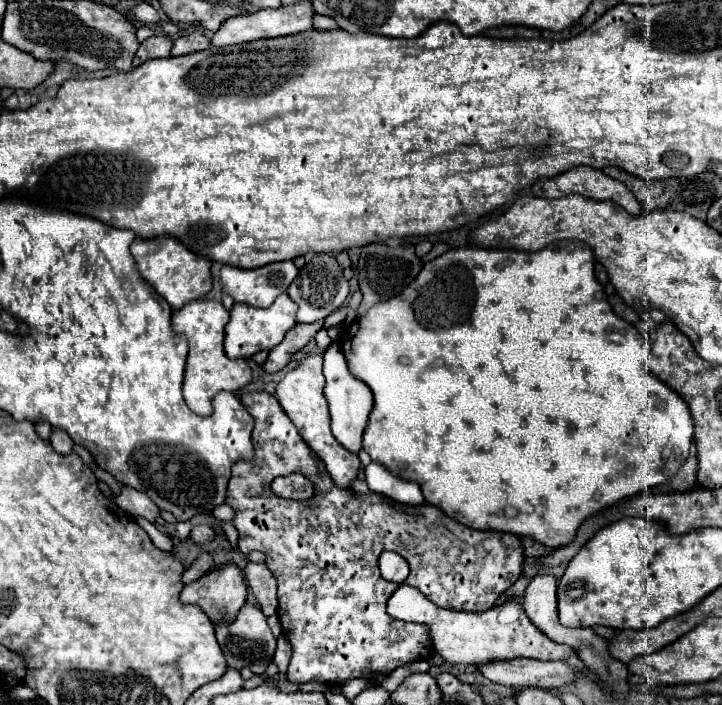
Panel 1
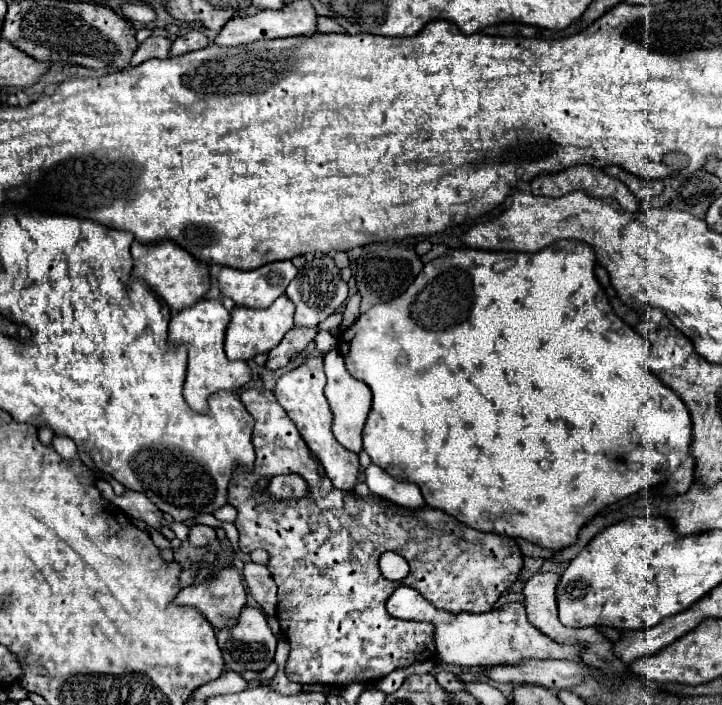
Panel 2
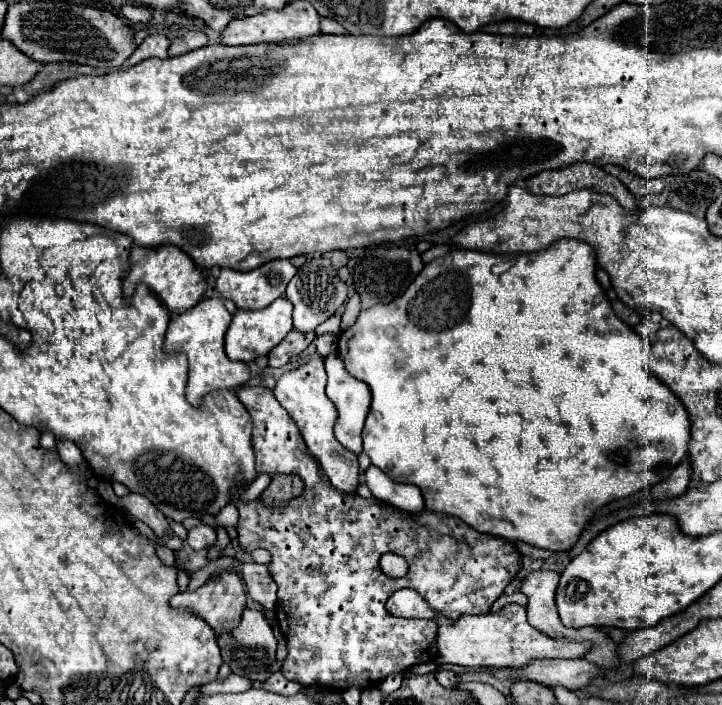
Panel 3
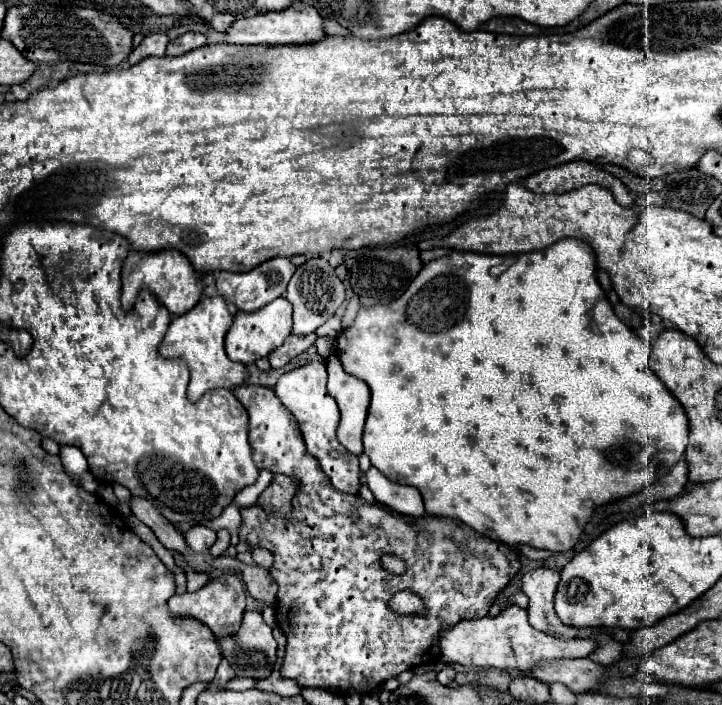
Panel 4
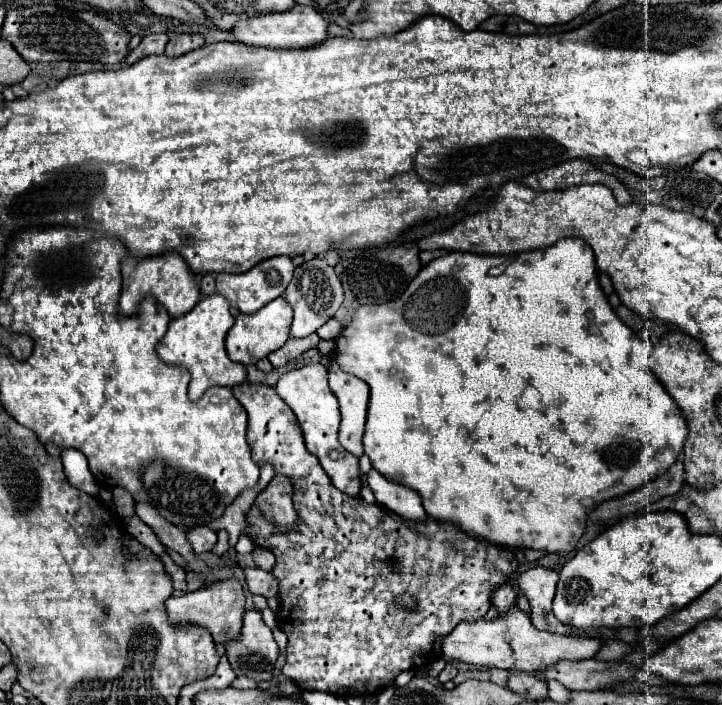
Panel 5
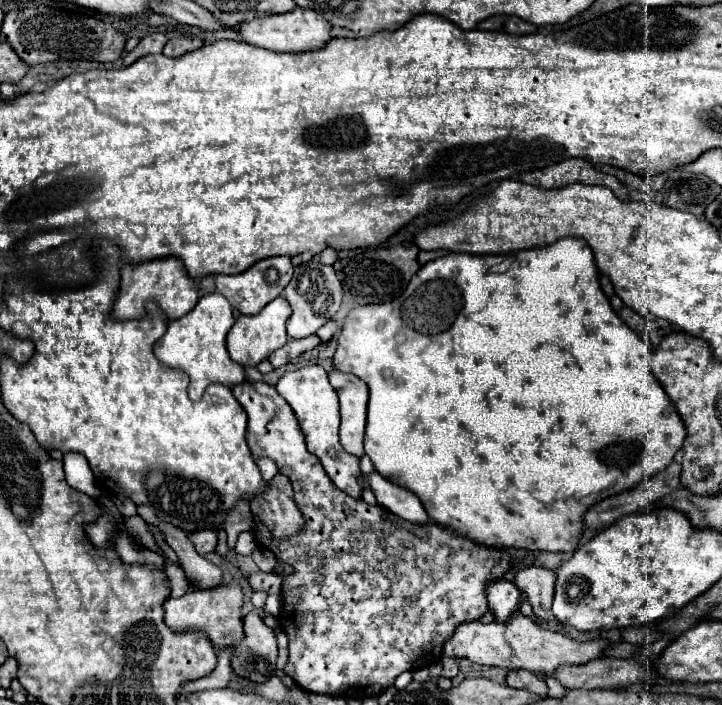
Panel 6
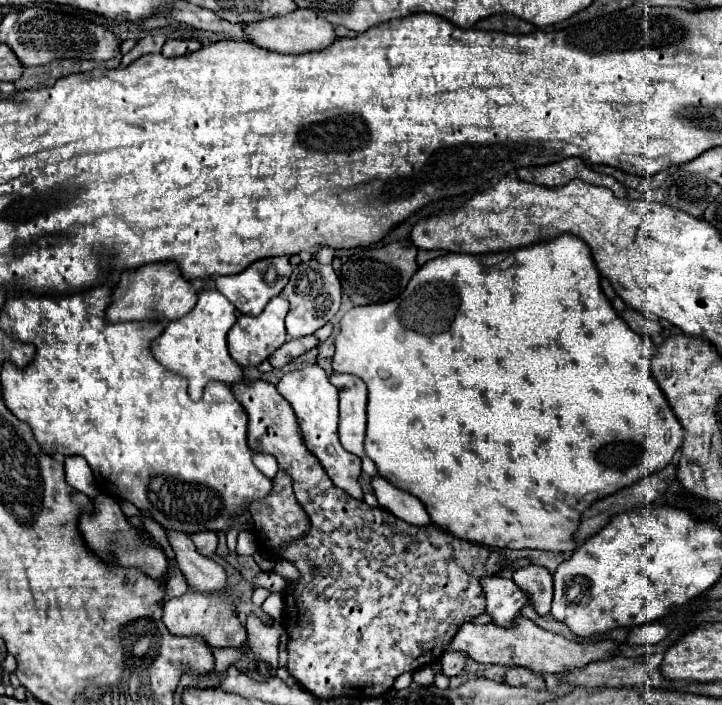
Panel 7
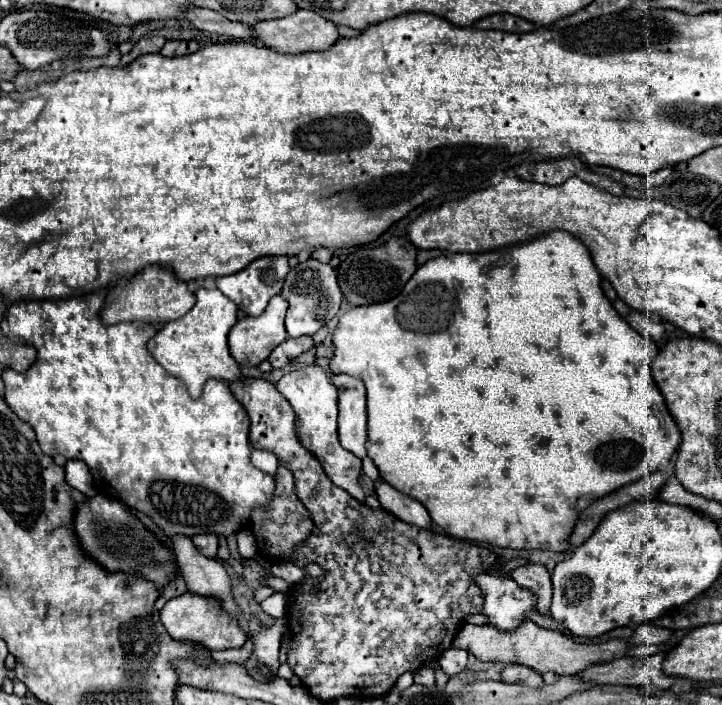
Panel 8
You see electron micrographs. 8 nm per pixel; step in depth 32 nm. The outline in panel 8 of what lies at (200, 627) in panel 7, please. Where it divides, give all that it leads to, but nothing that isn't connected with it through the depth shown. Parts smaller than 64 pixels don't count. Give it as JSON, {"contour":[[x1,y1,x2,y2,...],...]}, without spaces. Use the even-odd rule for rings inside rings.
{"contour":[[186,592,178,598,172,598,166,602,166,606,160,610,160,620,166,626,168,634,176,640,192,640,196,644,202,644,208,650,224,650,224,648,242,648,246,642,246,632,238,626,236,618,232,618,220,604,220,600,210,600,206,596]]}

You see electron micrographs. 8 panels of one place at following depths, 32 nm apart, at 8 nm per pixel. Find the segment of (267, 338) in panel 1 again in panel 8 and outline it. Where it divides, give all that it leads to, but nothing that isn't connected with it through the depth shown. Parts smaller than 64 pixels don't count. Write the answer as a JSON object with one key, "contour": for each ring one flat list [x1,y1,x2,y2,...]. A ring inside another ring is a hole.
{"contour":[[274,296,260,316,256,316,256,318,244,316,234,324,234,328,228,334,228,346,230,346,230,354,234,356,234,360,238,364,258,366,260,362,264,362,272,354,272,350,276,346,280,346,288,338,286,328,284,328,286,310,288,310,288,302,282,296]]}

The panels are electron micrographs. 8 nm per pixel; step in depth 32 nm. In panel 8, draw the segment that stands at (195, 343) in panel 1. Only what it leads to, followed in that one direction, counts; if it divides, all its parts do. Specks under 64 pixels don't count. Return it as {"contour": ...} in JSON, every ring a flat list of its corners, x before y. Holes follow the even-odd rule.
{"contour":[[200,288,200,290,196,290,196,306,186,316,174,320,174,322,168,322,148,342,148,350,152,352,156,362,162,364,176,378,184,380,188,386,188,392,194,400,200,398,206,380,210,380,210,378,226,380,226,382,236,382,242,378,240,366,230,356,228,342,226,342,230,328,238,320,236,312,238,312,238,308,234,304,230,304,230,300,218,288,214,288,214,290]]}

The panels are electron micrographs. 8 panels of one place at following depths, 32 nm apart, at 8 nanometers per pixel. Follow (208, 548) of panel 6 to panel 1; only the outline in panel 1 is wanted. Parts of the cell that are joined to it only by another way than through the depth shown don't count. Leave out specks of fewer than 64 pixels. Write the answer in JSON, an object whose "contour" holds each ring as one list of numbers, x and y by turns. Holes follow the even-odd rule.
{"contour":[[200,524,200,526,196,526,194,530,192,530,192,540,196,542,196,544,204,544,204,542,210,542,212,538,214,538,214,530,210,528,210,526,206,526,206,524]]}

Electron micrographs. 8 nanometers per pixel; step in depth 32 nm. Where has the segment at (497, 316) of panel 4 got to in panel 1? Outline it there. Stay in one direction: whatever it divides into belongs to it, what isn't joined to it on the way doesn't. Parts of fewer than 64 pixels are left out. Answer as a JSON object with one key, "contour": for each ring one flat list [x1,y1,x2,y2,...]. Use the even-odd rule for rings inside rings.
{"contour":[[560,240,538,252,478,246,452,248,432,262,426,262,422,272,402,294,374,304,364,316,352,322,342,334,340,346,348,358,350,372,374,392,376,404,364,430,362,448,374,462,394,472,394,476,418,482,428,504,440,508,446,516,464,526,528,536,548,548,560,548,574,540,578,526,588,516,622,498,668,482,690,456,694,424,688,404,648,370,648,336,612,312,594,274,592,250,578,240]]}

